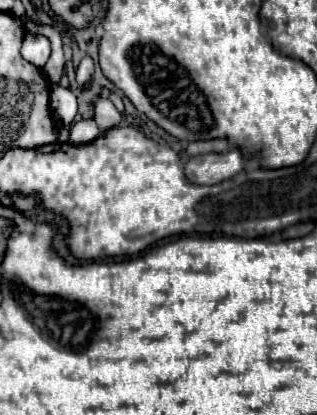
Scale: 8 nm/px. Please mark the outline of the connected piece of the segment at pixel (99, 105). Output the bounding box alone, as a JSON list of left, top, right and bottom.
[94,100,122,132]

